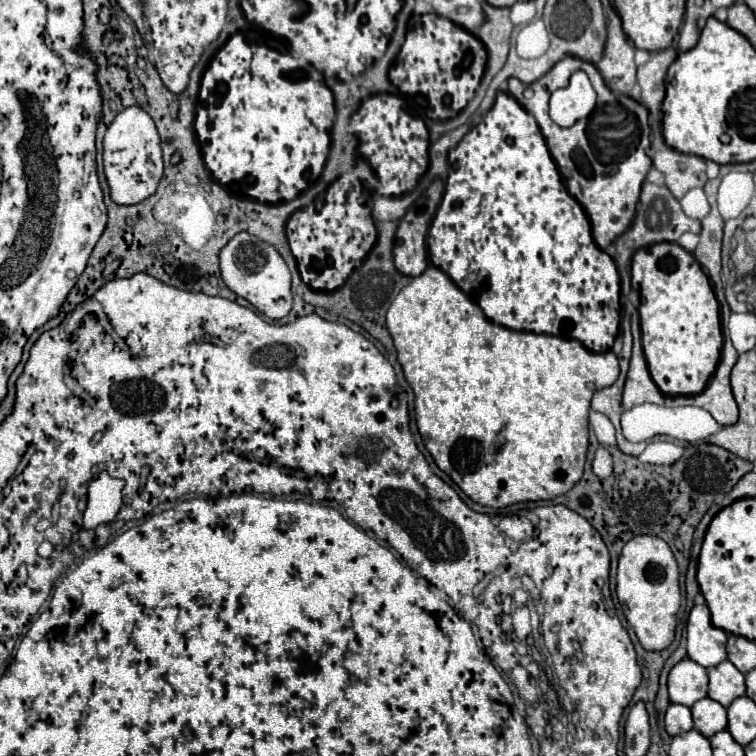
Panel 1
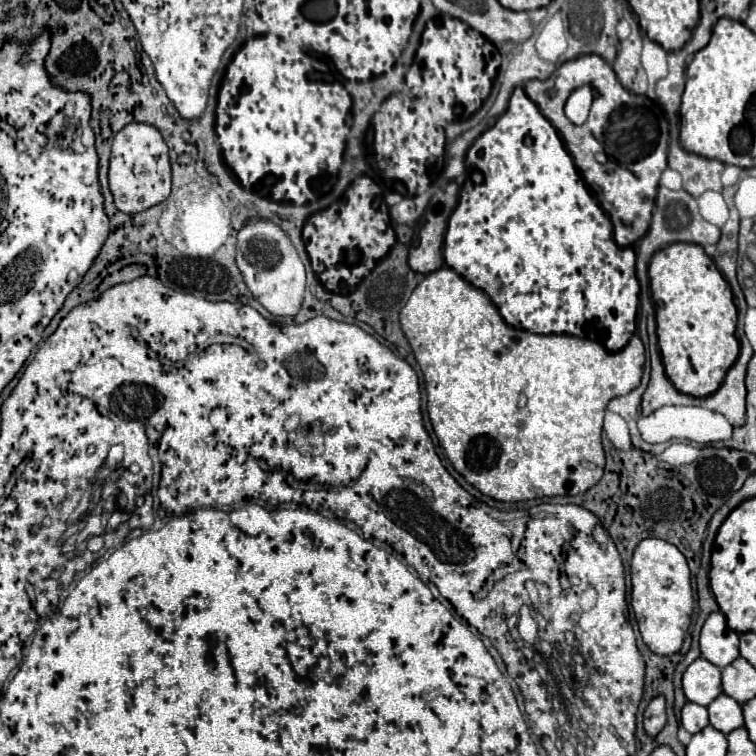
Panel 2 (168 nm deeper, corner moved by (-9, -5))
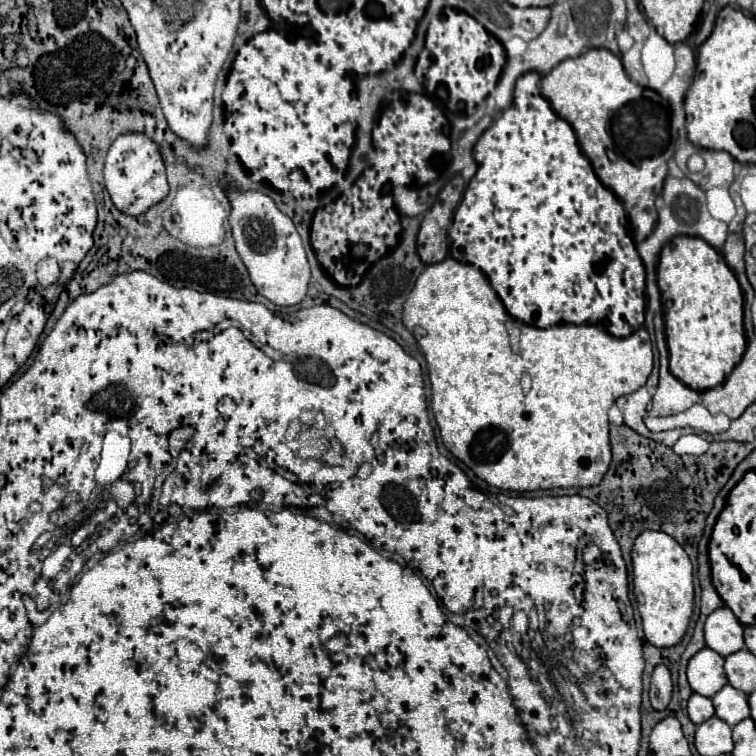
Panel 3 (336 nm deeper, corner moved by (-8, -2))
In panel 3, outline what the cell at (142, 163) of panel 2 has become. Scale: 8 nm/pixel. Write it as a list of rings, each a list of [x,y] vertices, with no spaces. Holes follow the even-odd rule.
[[[140,132],[118,136],[106,156],[104,182],[114,206],[130,216],[138,216],[146,212],[150,206],[164,200],[168,196],[168,182],[158,144]]]

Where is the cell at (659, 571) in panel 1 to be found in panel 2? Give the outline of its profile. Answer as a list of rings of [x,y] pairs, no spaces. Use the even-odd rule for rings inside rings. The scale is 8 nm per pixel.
[[[643,539],[631,559],[631,605],[637,615],[643,643],[657,655],[673,655],[681,649],[693,613],[691,573],[683,553],[663,539]]]

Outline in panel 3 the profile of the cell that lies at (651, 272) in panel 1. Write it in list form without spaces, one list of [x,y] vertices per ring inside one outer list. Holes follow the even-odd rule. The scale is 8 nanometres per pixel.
[[[676,236],[660,252],[658,260],[658,288],[664,308],[666,342],[670,352],[670,372],[692,390],[710,390],[724,382],[734,370],[746,350],[746,338],[742,328],[742,290],[734,272],[724,262],[722,254],[708,242],[696,236]]]

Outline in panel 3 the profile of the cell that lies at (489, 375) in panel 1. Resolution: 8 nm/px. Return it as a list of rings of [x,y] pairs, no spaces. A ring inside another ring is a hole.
[[[446,258],[444,262],[430,264],[424,268],[420,278],[416,280],[408,300],[404,302],[404,314],[402,314],[404,326],[414,334],[418,346],[424,352],[424,358],[428,362],[430,372],[430,384],[432,384],[432,412],[436,424],[440,430],[444,446],[462,460],[478,478],[488,482],[490,486],[496,486],[500,490],[510,492],[528,492],[528,490],[549,490],[554,488],[586,488],[596,486],[602,476],[606,474],[610,466],[610,442],[608,442],[608,408],[614,404],[616,398],[630,394],[646,384],[650,372],[652,372],[652,344],[650,338],[614,338],[600,326],[552,326],[552,328],[534,328],[522,322],[516,322],[506,316],[506,308],[492,290],[486,276],[472,264],[456,262],[454,258]],[[514,328],[518,328],[518,350],[512,348],[510,334],[514,334]],[[522,376],[530,376],[530,382],[522,384]]]

